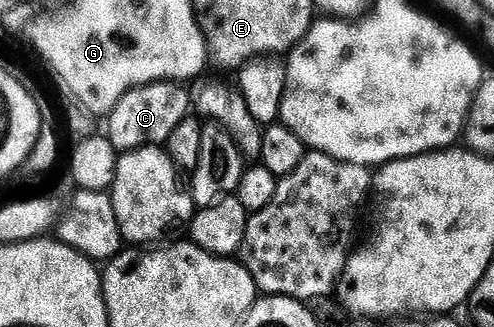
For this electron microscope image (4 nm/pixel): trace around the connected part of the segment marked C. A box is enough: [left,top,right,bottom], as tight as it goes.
[105,81,193,153]

